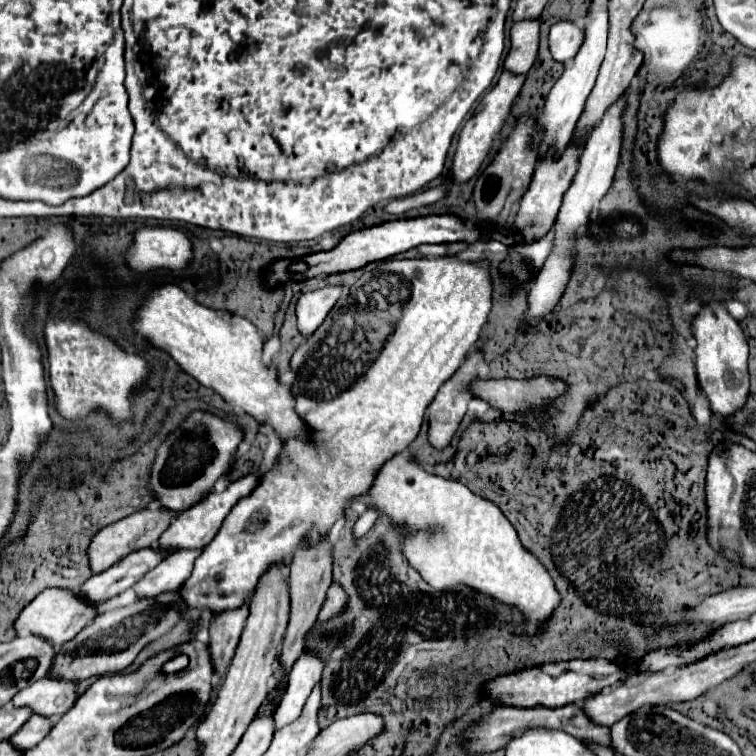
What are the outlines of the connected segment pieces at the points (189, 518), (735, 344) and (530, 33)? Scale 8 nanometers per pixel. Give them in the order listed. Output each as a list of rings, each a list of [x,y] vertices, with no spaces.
[[[247,474],[235,482],[231,482],[227,488],[223,488],[221,492],[219,490],[213,490],[209,492],[201,502],[197,502],[195,506],[183,510],[173,522],[171,526],[167,528],[167,532],[163,532],[163,536],[159,538],[159,548],[163,550],[171,550],[171,548],[177,548],[177,550],[183,550],[183,548],[205,548],[213,538],[215,534],[219,532],[223,520],[227,518],[227,514],[231,512],[231,508],[245,496],[249,496],[257,484],[259,484],[261,476],[259,474]]]
[[[707,304],[695,316],[693,334],[697,340],[697,380],[703,394],[707,396],[709,410],[721,418],[735,416],[739,410],[745,408],[749,398],[749,346],[739,322],[729,316],[729,312],[721,304]]]
[[[539,18],[533,20],[519,20],[511,28],[511,50],[505,58],[503,68],[515,74],[529,72],[531,64],[535,62],[537,48],[539,48]]]

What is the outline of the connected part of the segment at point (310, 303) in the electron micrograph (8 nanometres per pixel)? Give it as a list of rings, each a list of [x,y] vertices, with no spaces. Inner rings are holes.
[[[325,286],[315,292],[307,292],[297,300],[297,326],[307,340],[323,324],[331,308],[337,304],[341,286]]]

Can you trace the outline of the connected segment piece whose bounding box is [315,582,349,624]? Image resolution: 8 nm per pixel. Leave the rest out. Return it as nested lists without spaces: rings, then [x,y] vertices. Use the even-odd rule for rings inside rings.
[[[333,582],[331,588],[327,590],[327,598],[319,610],[319,616],[317,616],[317,622],[315,624],[323,624],[339,614],[343,614],[347,610],[347,592],[343,590],[343,586],[339,582]]]

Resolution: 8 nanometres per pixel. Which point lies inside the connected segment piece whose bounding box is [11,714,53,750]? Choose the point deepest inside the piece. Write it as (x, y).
(36, 729)

